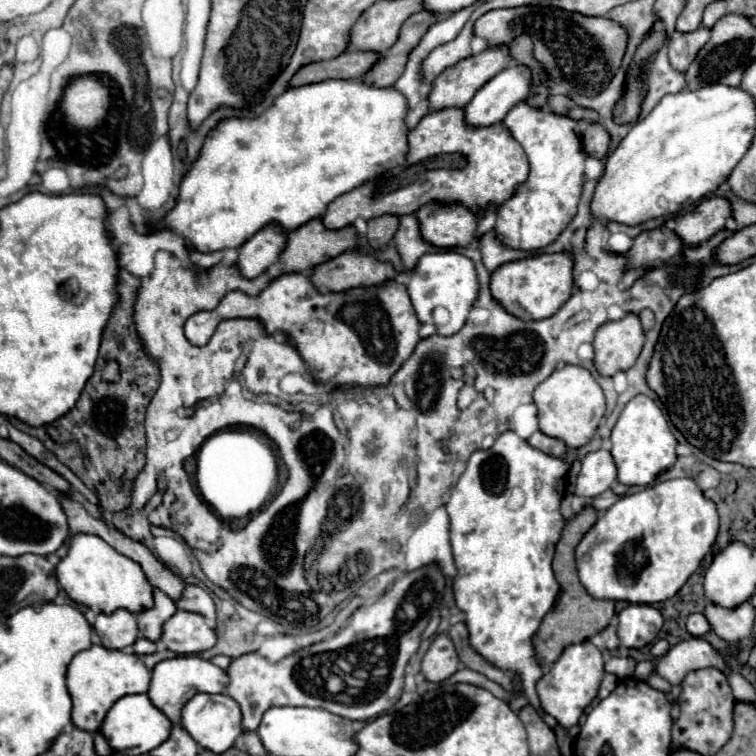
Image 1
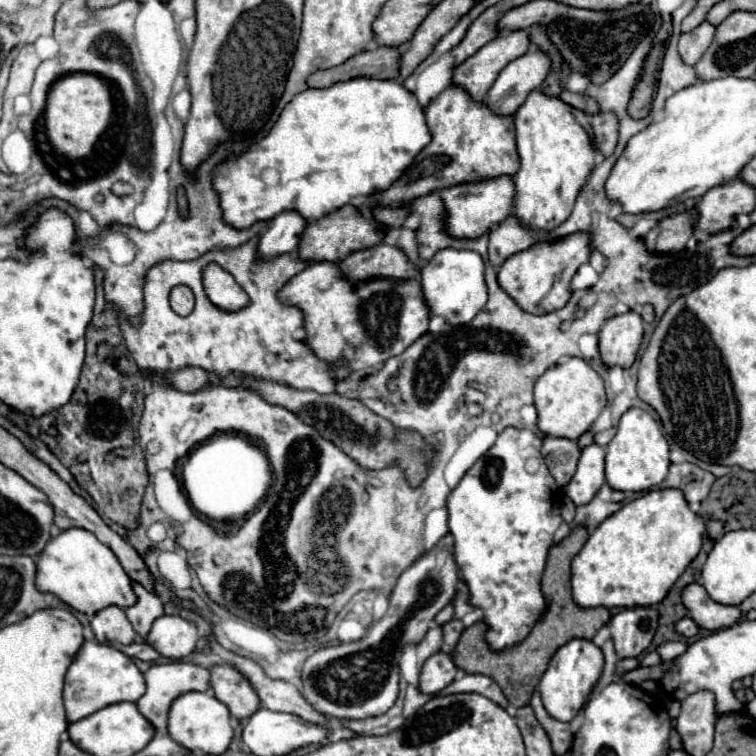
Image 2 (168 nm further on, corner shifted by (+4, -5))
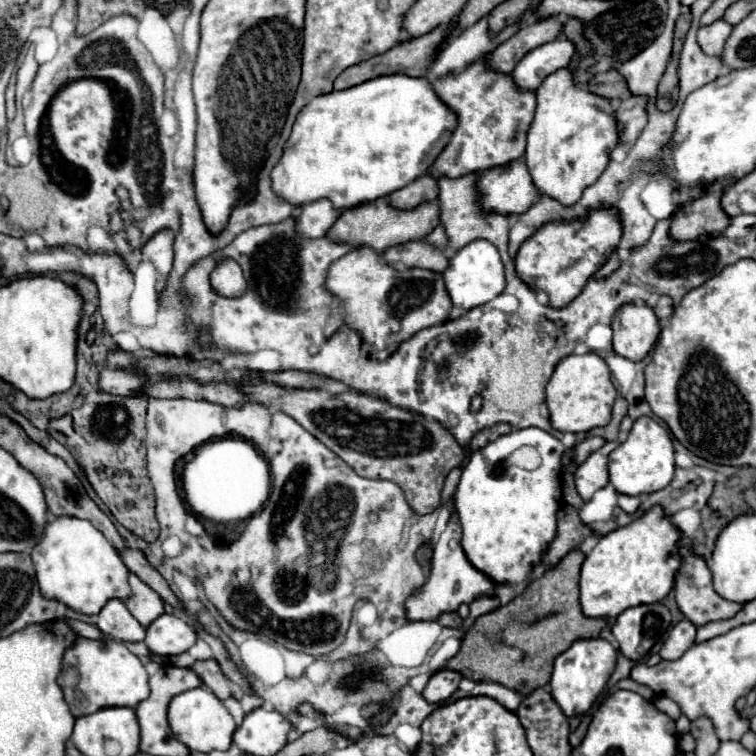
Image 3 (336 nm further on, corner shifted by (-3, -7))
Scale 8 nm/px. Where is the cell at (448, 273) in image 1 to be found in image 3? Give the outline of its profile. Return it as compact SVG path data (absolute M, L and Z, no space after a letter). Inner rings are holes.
M485 239L473 241L463 249L459 249L457 255L449 261L449 269L443 273L443 277L453 305L465 309L487 305L505 289L505 267L499 257L499 251L491 241Z

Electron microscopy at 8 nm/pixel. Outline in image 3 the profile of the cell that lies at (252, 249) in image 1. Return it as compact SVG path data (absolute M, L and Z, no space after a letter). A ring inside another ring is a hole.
M317 199L313 203L303 205L297 217L297 233L303 237L323 237L331 229L331 225L339 219L341 209L335 209L331 201Z

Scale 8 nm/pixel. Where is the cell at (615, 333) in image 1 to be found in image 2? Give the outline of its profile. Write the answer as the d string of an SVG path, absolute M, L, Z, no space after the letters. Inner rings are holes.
M632 311L608 319L598 333L598 349L604 365L630 367L638 355L642 335L642 317Z

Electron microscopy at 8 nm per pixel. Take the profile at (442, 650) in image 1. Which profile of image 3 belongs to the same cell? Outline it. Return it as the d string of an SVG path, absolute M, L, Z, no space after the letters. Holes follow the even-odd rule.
M441 669L435 675L431 675L431 679L423 691L423 697L427 699L427 703L433 703L433 705L441 703L457 691L459 681L461 681L461 675L457 671Z

